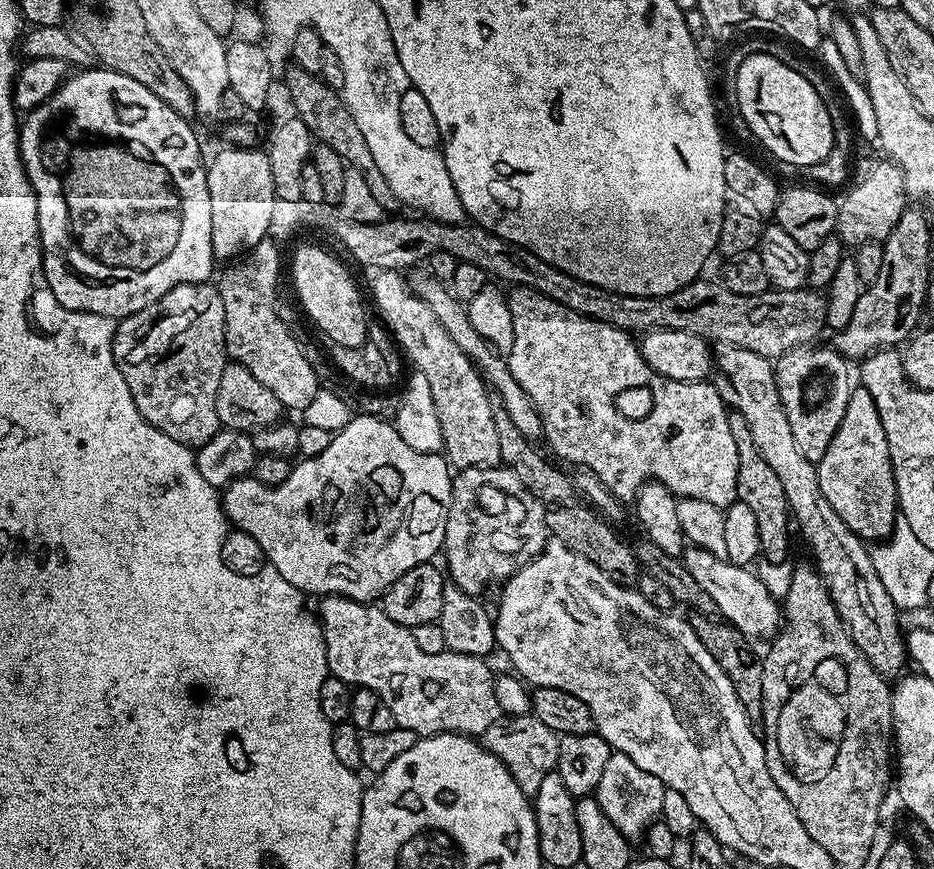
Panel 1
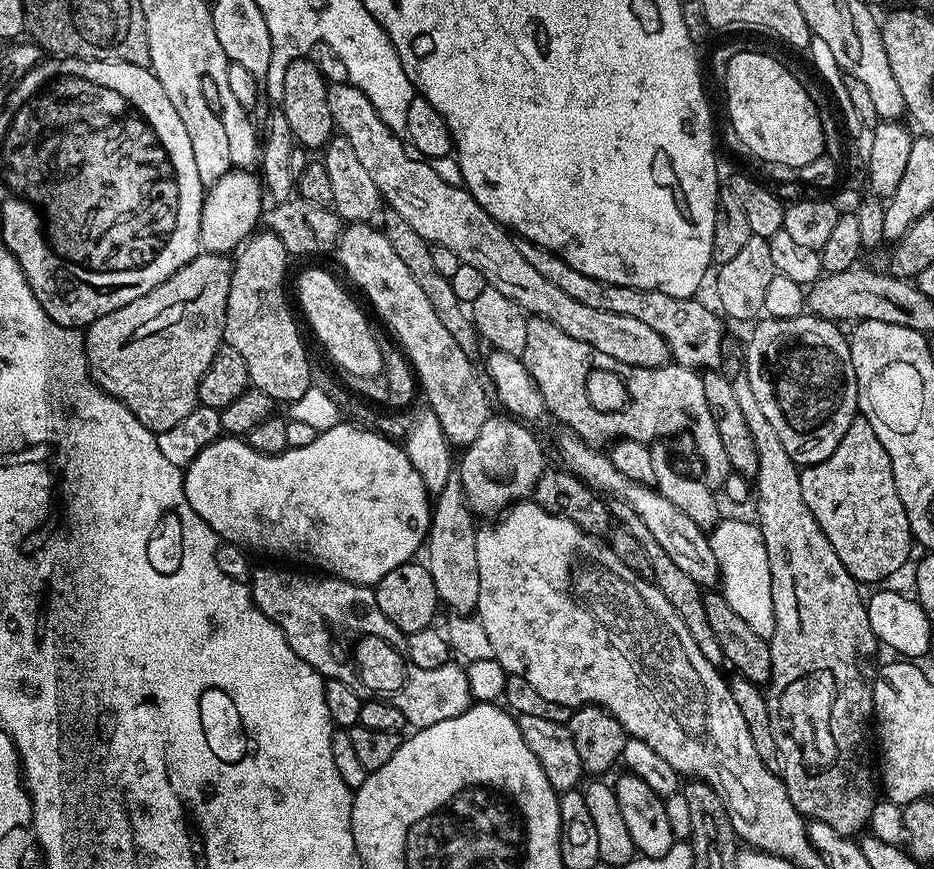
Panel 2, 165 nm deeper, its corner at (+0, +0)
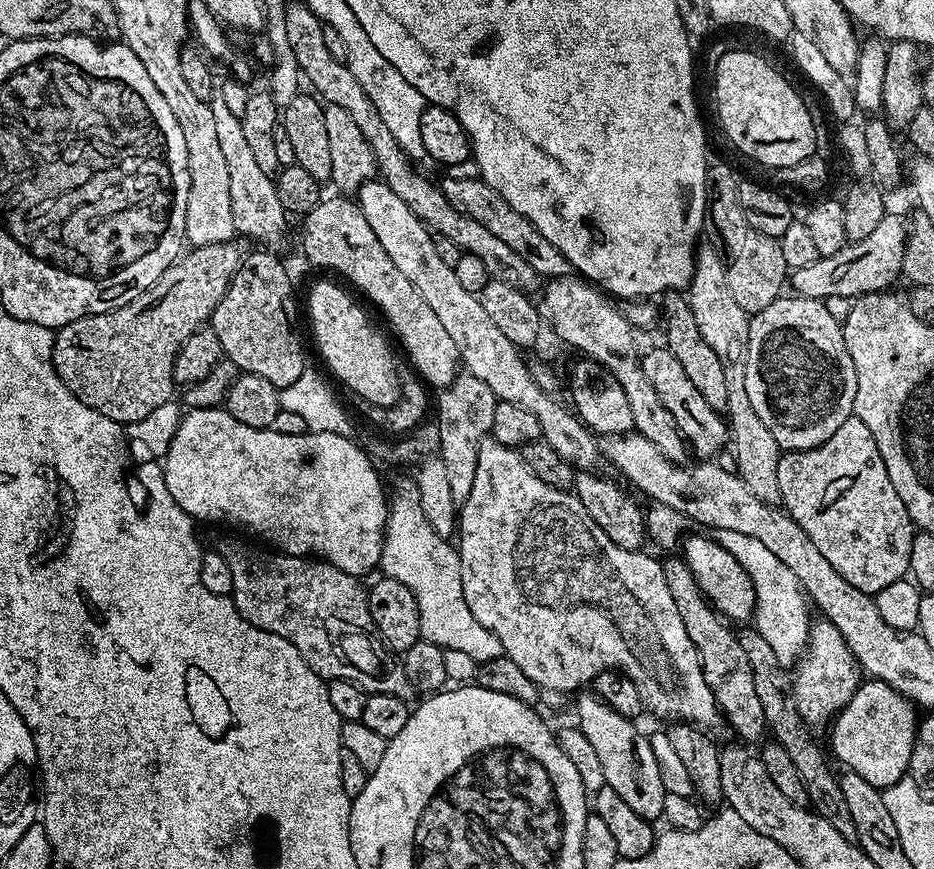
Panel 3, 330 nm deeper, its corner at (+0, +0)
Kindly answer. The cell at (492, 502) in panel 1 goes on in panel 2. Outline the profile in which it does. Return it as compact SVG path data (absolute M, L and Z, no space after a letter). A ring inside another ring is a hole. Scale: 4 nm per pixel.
M504 414L499 415L489 415L488 421L482 426L482 431L478 433L478 438L474 438L474 442L467 444L463 449L464 457L461 460L459 457L458 460L458 475L464 487L468 505L472 507L473 513L480 518L483 516L488 516L484 518L495 517L511 508L513 504L531 497L538 478L546 471L544 450L535 434L528 429L531 427L515 418L509 418Z

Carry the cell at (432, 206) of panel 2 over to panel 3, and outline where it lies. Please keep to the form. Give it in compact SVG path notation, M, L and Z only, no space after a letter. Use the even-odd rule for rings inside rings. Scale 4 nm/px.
M296 2L285 7L284 17L286 38L290 38L290 50L294 50L294 58L298 62L303 79L312 83L311 91L324 104L342 106L342 110L350 114L350 118L358 125L358 130L362 130L363 137L370 144L370 150L374 150L379 179L388 184L390 190L394 190L394 194L398 194L398 198L402 198L402 202L406 202L406 206L410 206L416 217L435 235L450 238L450 242L454 242L454 246L458 246L461 252L474 254L474 258L478 258L478 262L486 266L491 279L504 282L506 286L517 288L525 294L531 293L531 288L535 289L538 284L534 266L529 266L520 255L514 254L514 250L510 250L506 242L494 238L494 234L490 234L486 226L474 222L469 216L463 216L454 206L450 206L450 202L437 185L435 188L422 173L412 169L415 168L413 161L408 159L402 146L398 146L398 141L382 123L382 117L378 115L374 102L366 98L366 90L362 90L358 78L354 78L345 61L336 60L334 54L330 54L326 41L322 38L324 25L316 15L302 2Z

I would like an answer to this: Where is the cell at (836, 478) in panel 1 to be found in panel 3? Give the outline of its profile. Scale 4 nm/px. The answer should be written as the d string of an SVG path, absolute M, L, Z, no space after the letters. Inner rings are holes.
M855 414L848 416L817 448L808 448L805 452L785 451L778 462L778 490L783 511L802 526L810 542L826 557L826 562L830 562L850 586L875 594L886 590L890 582L898 582L909 575L914 535L912 519L906 514L906 506L902 506L902 498L898 498L898 490L894 490L894 482L890 482L890 474L886 474L874 434L870 434Z

